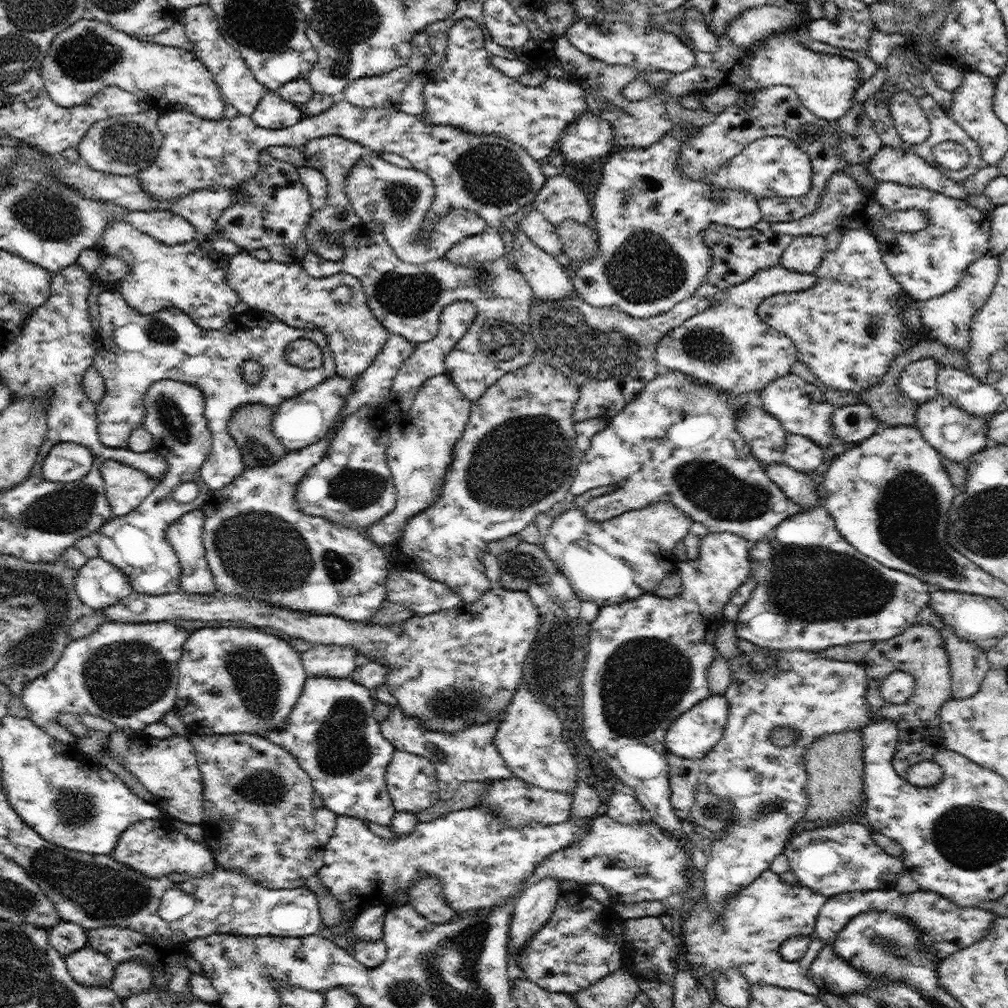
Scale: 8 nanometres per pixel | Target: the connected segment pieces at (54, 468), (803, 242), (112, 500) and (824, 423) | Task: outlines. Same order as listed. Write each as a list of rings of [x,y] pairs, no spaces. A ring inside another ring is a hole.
[[[75,443],[56,444],[42,463],[43,477],[52,482],[80,482],[93,465],[90,449]]]
[[[822,235],[794,236],[781,258],[781,265],[788,270],[815,274],[827,251],[827,239]]]
[[[105,460],[100,472],[111,511],[115,516],[132,512],[158,484],[147,472],[117,460]]]
[[[791,372],[788,377],[781,377],[768,383],[759,393],[762,406],[767,413],[772,414],[792,435],[801,435],[826,449],[834,440],[834,429],[832,426],[832,415],[836,410],[834,405],[829,404],[824,398],[820,387],[816,384],[808,384],[800,376]]]

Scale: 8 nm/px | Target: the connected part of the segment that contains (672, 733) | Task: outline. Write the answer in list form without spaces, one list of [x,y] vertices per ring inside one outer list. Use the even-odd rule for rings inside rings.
[[[712,694],[708,698],[704,698],[703,701],[692,706],[690,710],[683,712],[669,726],[665,736],[665,747],[668,752],[677,754],[682,758],[703,759],[719,741],[719,738],[723,736],[728,713],[728,701],[724,695]]]

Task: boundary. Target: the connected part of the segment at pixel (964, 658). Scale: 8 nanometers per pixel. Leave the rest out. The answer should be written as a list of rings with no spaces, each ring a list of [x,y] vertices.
[[[929,604],[920,610],[917,619],[918,623],[934,625],[943,638],[952,673],[952,699],[974,696],[991,665],[987,652],[979,643],[967,641],[957,635],[957,632],[935,613]]]

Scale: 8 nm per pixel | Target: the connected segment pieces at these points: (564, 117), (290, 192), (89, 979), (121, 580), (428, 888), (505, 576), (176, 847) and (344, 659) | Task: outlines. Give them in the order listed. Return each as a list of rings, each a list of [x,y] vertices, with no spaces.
[[[462,19],[449,27],[447,55],[443,63],[434,70],[424,72],[423,88],[425,113],[421,120],[428,125],[448,124],[472,134],[497,134],[526,149],[536,160],[545,158],[552,150],[568,125],[586,112],[586,92],[575,80],[560,80],[548,76],[539,86],[530,87],[516,78],[500,72],[489,62],[490,54],[485,49],[484,27],[472,19]]]
[[[266,150],[260,152],[258,159],[258,174],[243,184],[247,203],[224,210],[217,222],[217,230],[233,240],[242,252],[265,248],[273,261],[300,264],[309,250],[304,229],[310,222],[312,211],[323,209],[327,201],[326,177],[306,164],[294,166],[276,159]]]
[[[85,946],[64,956],[72,978],[84,986],[111,986],[115,964],[105,954]]]
[[[100,556],[89,558],[78,571],[75,589],[88,611],[115,605],[134,592],[123,572]]]
[[[426,877],[416,881],[409,890],[408,903],[434,924],[443,925],[456,918],[456,913],[441,893],[441,884],[436,877]]]
[[[524,541],[497,558],[501,566],[500,584],[508,590],[526,591],[533,583],[549,589],[552,578],[559,571],[544,549]]]
[[[163,819],[144,820],[129,825],[120,835],[113,857],[118,862],[148,875],[148,878],[162,878],[172,872],[185,872],[192,878],[197,878],[212,872],[218,865],[204,840],[192,841],[187,834],[180,832]]]
[[[318,644],[301,654],[301,663],[307,676],[344,678],[351,676],[360,658],[351,646]]]

